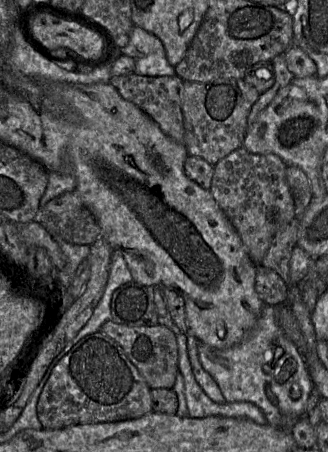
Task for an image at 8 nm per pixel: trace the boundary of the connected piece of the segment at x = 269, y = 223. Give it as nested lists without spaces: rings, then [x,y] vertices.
[[[241,146],[213,168],[209,190],[237,230],[253,262],[261,265],[276,232],[296,218],[295,199],[286,180],[287,164],[275,154],[252,153]]]

